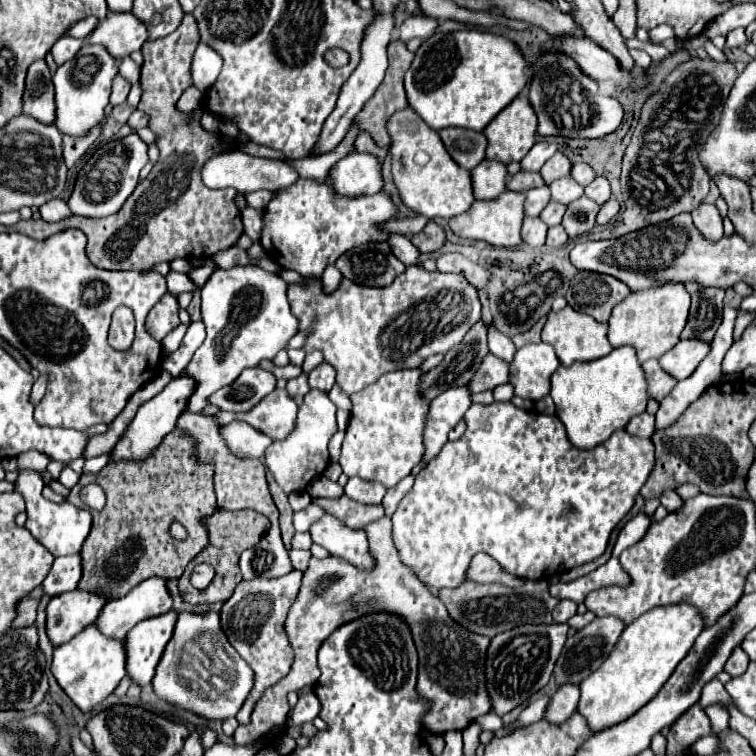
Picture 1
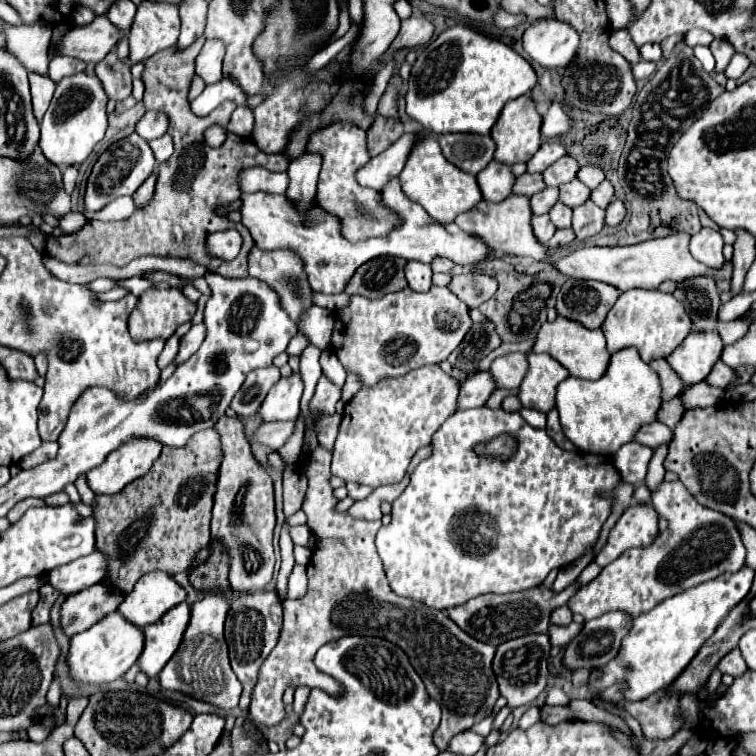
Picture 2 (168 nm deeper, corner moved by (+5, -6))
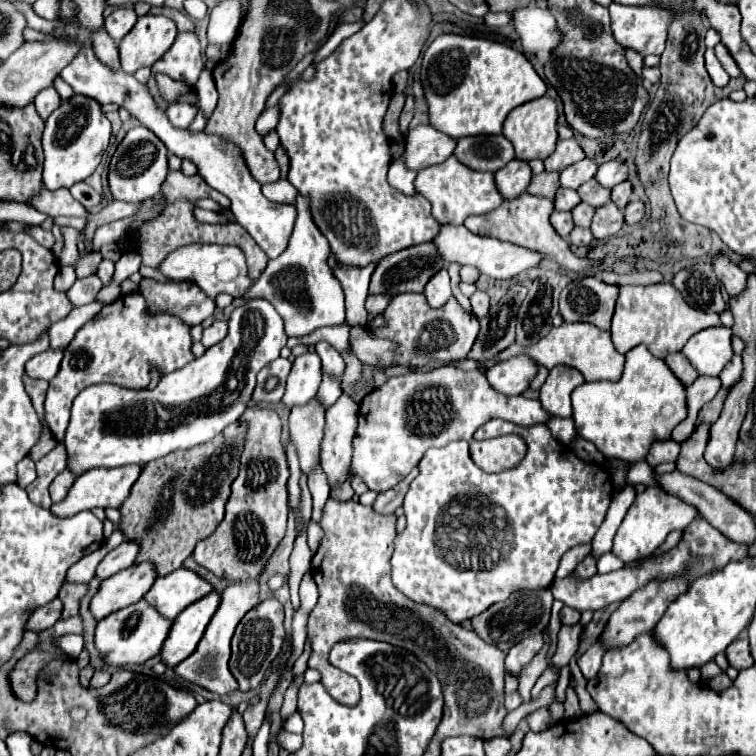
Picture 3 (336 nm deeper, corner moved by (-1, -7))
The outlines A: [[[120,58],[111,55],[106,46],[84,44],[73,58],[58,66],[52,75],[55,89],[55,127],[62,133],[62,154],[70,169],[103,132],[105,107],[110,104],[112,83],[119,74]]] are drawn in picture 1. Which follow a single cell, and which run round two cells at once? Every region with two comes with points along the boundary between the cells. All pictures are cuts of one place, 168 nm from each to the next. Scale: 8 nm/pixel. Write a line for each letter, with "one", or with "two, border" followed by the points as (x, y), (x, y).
A: two, border (103, 121), (101, 120), (92, 125), (78, 136), (69, 133), (62, 134)

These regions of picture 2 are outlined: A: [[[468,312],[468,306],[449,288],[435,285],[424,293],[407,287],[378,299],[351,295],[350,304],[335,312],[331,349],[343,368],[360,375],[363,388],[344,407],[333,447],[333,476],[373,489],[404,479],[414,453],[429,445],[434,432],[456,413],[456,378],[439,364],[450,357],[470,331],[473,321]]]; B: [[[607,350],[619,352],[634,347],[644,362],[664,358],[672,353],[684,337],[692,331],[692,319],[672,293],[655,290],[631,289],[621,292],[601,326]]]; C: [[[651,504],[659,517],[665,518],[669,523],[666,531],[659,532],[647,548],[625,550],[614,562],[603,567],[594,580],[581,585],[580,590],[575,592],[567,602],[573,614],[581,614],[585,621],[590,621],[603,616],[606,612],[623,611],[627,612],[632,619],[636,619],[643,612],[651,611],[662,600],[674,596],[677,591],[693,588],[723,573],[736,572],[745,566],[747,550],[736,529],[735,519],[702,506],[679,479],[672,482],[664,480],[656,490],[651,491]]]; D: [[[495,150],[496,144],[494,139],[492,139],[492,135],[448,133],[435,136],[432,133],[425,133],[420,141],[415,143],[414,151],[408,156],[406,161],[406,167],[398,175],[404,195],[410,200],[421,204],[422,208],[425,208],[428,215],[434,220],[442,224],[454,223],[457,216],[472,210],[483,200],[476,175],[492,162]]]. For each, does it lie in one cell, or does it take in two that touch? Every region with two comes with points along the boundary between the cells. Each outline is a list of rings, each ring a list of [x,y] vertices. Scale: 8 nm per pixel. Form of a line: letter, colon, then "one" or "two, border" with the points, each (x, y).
A: two, border (438, 364), (427, 363), (399, 376), (384, 377), (374, 383), (363, 385)
B: one
C: one
D: two, border (436, 136), (442, 154), (450, 162), (475, 175)

